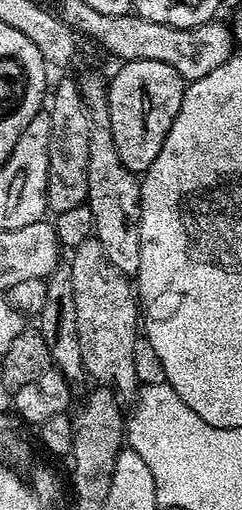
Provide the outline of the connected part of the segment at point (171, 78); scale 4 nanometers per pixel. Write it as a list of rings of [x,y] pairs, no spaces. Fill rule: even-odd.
[[[128,60],[121,67],[114,77],[109,77],[106,90],[112,142],[116,142],[120,162],[124,162],[130,172],[144,174],[148,166],[156,162],[156,154],[160,154],[160,146],[164,146],[172,122],[176,122],[176,114],[180,114],[187,81],[165,62]]]

